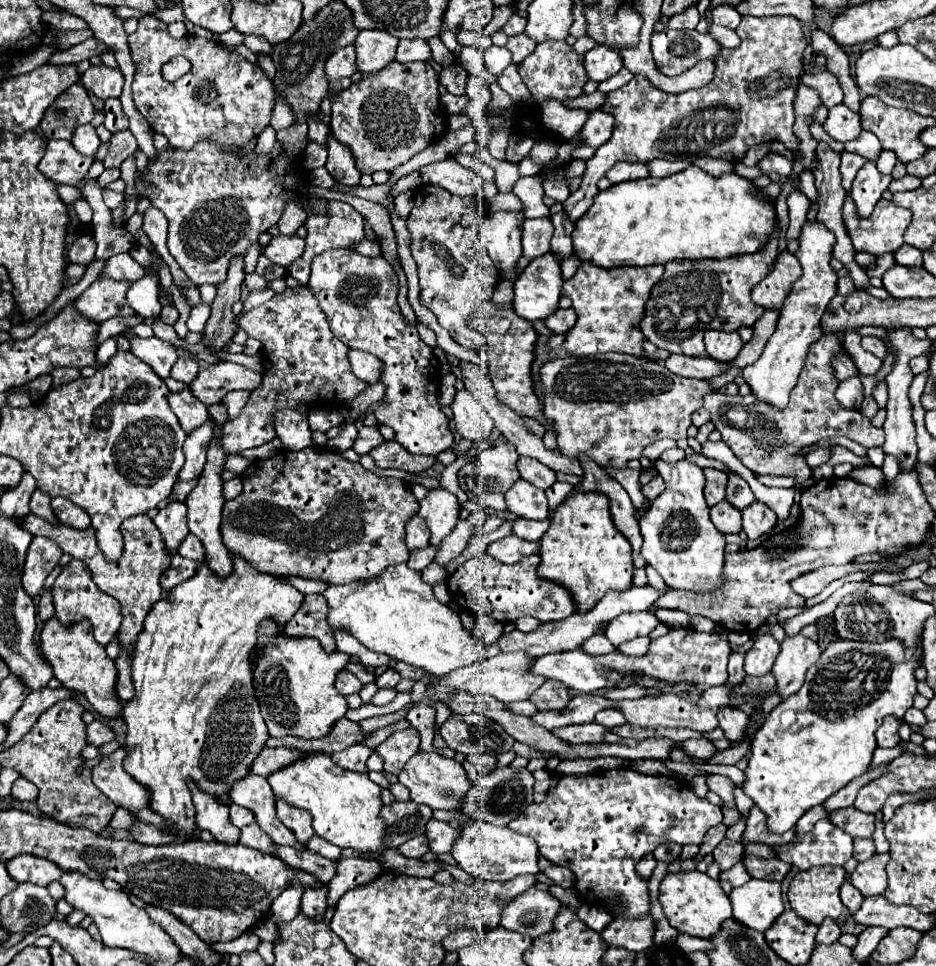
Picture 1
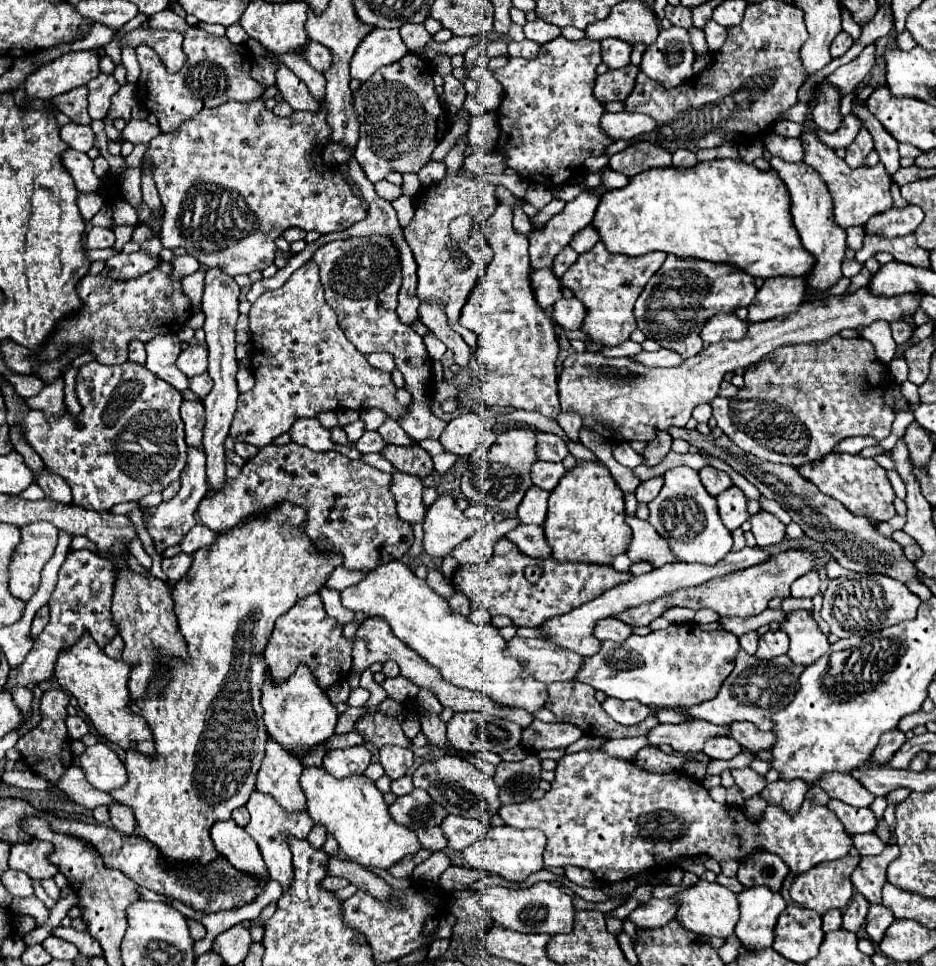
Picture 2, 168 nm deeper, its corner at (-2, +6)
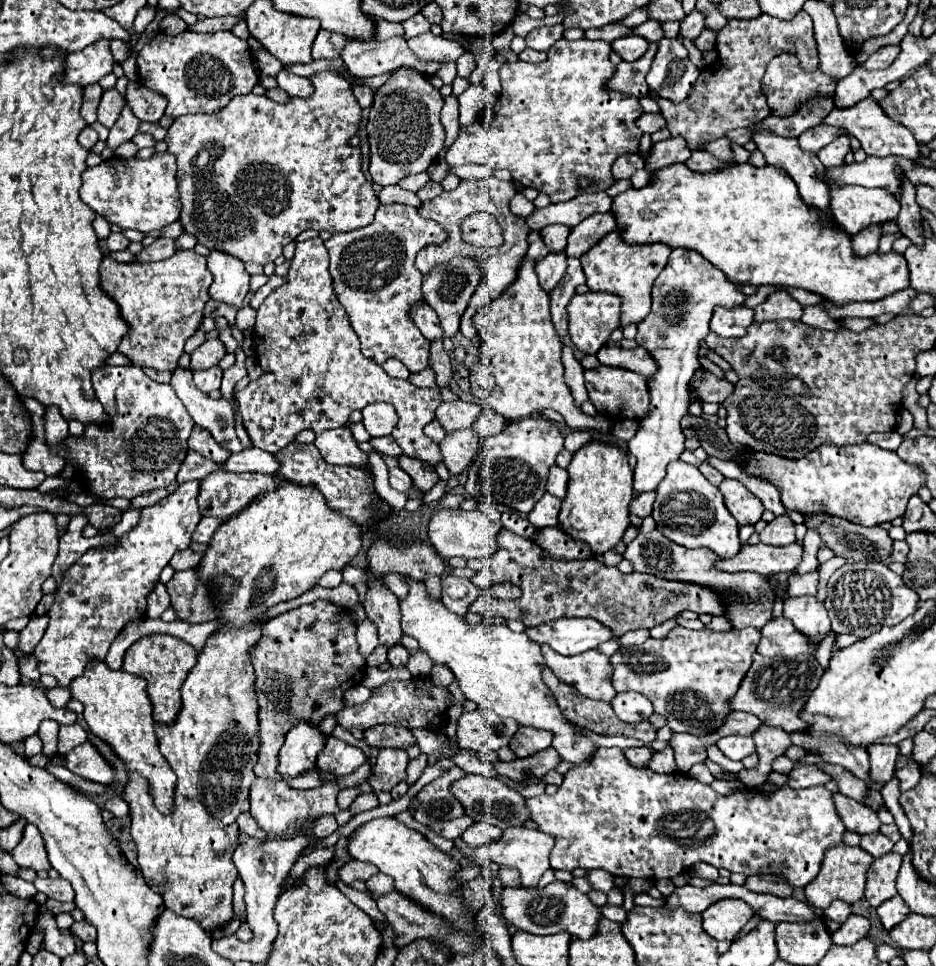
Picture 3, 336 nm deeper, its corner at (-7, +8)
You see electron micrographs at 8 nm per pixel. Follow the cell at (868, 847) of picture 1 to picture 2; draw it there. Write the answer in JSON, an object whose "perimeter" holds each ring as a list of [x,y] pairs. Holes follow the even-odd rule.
{"perimeter":[[[873,831],[853,835],[853,843],[855,843],[855,849],[859,851],[859,855],[879,855],[885,849],[885,843]]]}

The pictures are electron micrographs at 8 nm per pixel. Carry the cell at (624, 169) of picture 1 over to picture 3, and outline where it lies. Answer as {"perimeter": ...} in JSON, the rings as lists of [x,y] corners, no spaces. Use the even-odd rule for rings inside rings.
{"perimeter":[[[670,137],[666,141],[654,143],[650,157],[646,161],[646,169],[654,171],[654,169],[662,169],[674,163],[686,163],[690,159],[690,149],[686,145],[686,141],[682,137]]]}

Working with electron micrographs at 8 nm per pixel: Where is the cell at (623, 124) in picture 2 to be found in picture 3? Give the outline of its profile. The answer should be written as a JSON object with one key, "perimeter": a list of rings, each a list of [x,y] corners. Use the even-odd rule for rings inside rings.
{"perimeter":[[[644,113],[640,117],[640,121],[636,121],[636,125],[644,131],[644,133],[654,133],[654,131],[660,131],[664,129],[664,117],[662,115],[652,115],[652,113]]]}

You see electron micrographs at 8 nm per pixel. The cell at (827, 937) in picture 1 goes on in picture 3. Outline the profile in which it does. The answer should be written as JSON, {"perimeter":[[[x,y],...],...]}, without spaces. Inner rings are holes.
{"perimeter":[[[836,899],[836,901],[832,901],[832,905],[824,911],[824,917],[832,919],[832,921],[838,921],[838,923],[844,923],[844,921],[850,917],[850,913],[852,913],[852,905],[846,903],[846,901]]]}

